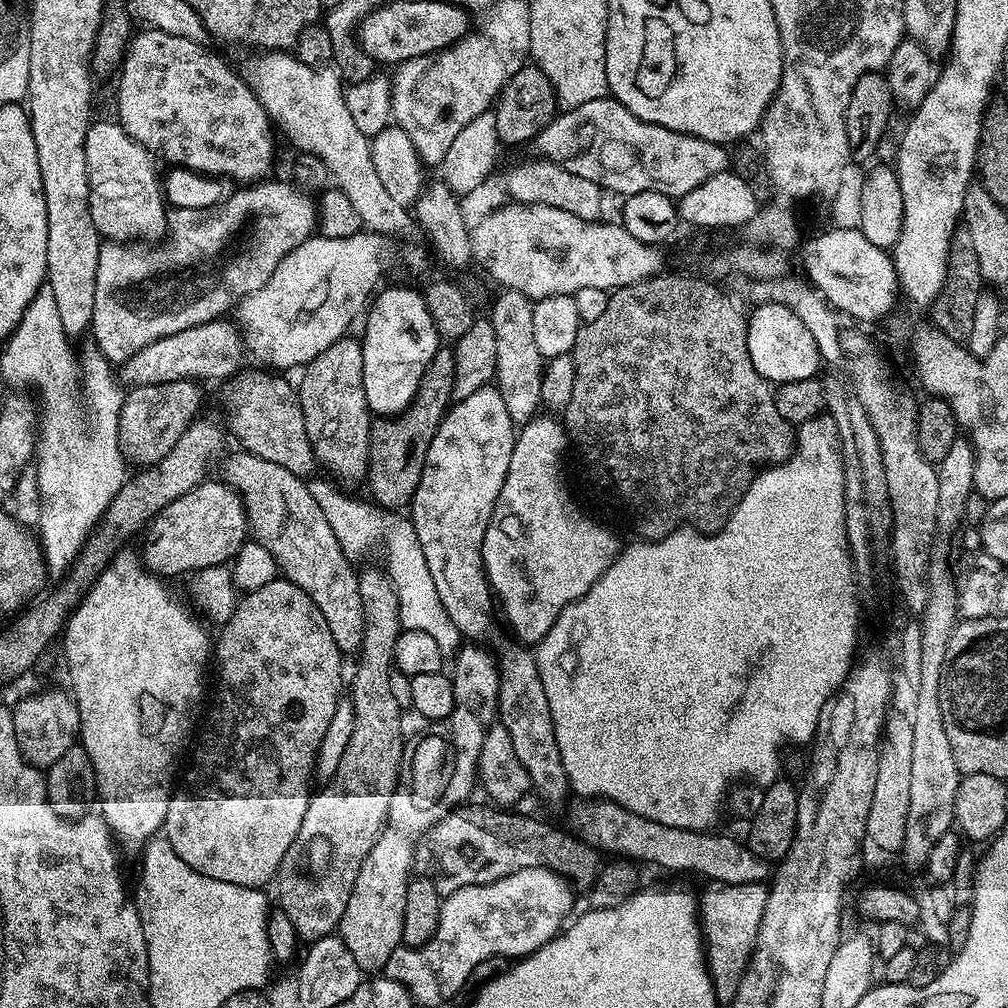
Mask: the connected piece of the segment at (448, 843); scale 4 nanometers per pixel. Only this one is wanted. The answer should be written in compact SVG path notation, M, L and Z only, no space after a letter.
M471 804L453 808L446 818L424 833L416 845L412 859L415 875L425 876L434 882L441 894L462 890L462 886L492 884L498 878L523 868L546 868L576 886L591 885L596 879L597 849L585 844L579 835L563 832L544 820L516 812L520 810L501 810L496 806L483 808L480 804Z

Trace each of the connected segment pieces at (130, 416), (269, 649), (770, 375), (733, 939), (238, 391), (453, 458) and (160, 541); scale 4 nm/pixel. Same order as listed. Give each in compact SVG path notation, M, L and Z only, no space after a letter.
M175 380L132 388L130 394L125 395L117 438L120 452L129 465L151 466L166 458L170 450L174 450L174 442L178 442L189 424L197 419L199 412L196 411L200 408L199 387L201 388L201 385L194 380Z
M275 578L260 589L254 589L239 597L234 614L219 629L220 640L214 644L214 672L220 679L220 689L216 692L216 701L208 712L208 729L200 736L200 745L192 756L192 765L184 772L184 781L170 798L170 806L166 810L166 818L162 829L163 839L170 842L174 854L186 862L198 874L206 878L214 878L218 882L230 882L234 886L263 889L277 879L282 858L286 858L286 850L290 850L290 842L294 842L294 834L298 834L298 826L302 826L302 818L306 815L310 799L308 783L314 780L316 754L322 746L330 720L334 717L336 703L342 697L340 691L340 660L342 654L334 642L334 634L330 634L330 626L326 626L326 618L322 618L322 610L314 606L314 602L298 586L289 580Z
M758 304L751 309L748 316L748 333L746 334L746 350L750 350L750 362L754 362L754 370L763 380L769 384L777 386L784 383L800 382L803 379L810 379L817 375L822 367L818 342L814 342L814 334L802 326L802 318L798 314L791 312L786 306L781 304Z
M712 882L707 886L709 888L698 896L706 963L712 974L712 985L716 991L717 1001L721 1005L728 1006L738 994L738 986L742 982L745 970L748 969L758 938L758 926L766 910L768 888L763 883L717 884Z
M268 370L260 371L264 372L241 371L223 385L224 412L228 415L227 431L231 439L233 436L240 443L239 447L243 451L276 462L290 470L291 474L311 477L317 471L318 463L310 439L306 436L297 389L280 377L283 375Z
M496 386L479 388L474 390L474 394L455 401L444 413L444 420L430 442L430 450L426 450L422 478L410 505L410 519L417 531L442 606L459 635L468 636L464 638L480 638L476 636L484 636L492 628L494 597L488 586L488 576L484 573L480 551L494 502L498 502L502 482L506 482L506 474L510 470L510 454L514 450L516 434L517 429Z
M205 479L194 490L174 498L170 506L148 521L143 533L142 563L152 575L187 577L204 568L219 568L227 565L246 543L248 520L239 493L219 479L212 479Z

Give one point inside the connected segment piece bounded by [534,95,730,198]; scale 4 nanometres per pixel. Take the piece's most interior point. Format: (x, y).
(600, 140)

